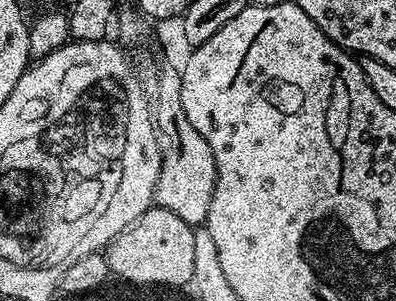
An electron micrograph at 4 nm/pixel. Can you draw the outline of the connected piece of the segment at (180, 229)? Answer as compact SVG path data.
M154 207L137 220L132 229L126 229L107 249L109 268L113 273L125 273L125 277L137 281L185 281L193 270L194 226L183 223L179 215Z

